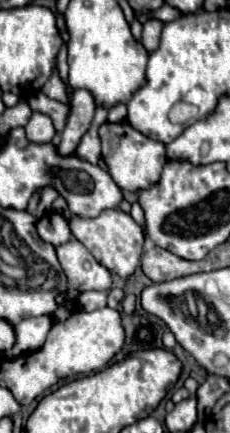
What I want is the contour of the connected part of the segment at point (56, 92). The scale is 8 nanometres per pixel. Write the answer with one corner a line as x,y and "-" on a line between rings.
56,65
51,77
41,88
41,92
50,99
54,99
63,103
68,103
69,98
66,93
66,85
59,77

